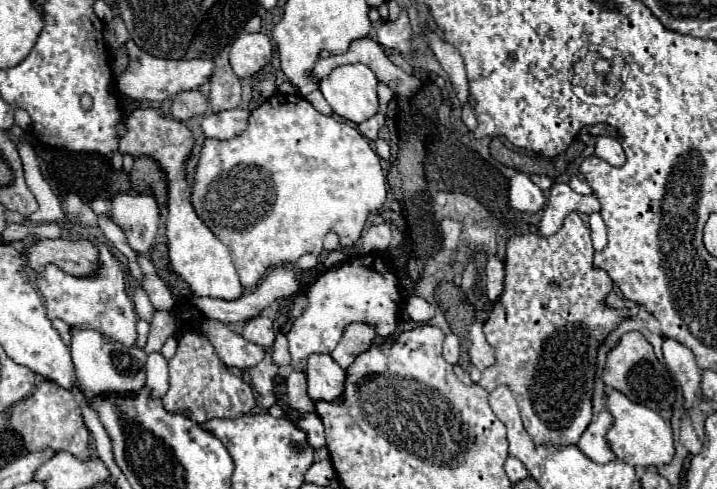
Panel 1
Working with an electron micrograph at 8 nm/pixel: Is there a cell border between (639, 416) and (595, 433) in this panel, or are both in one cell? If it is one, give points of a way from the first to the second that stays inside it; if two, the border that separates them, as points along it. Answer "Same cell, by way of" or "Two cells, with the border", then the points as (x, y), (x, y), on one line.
Two cells, with the border (606, 408), (612, 415), (612, 427), (607, 433), (606, 438), (611, 449), (615, 452), (616, 458)

